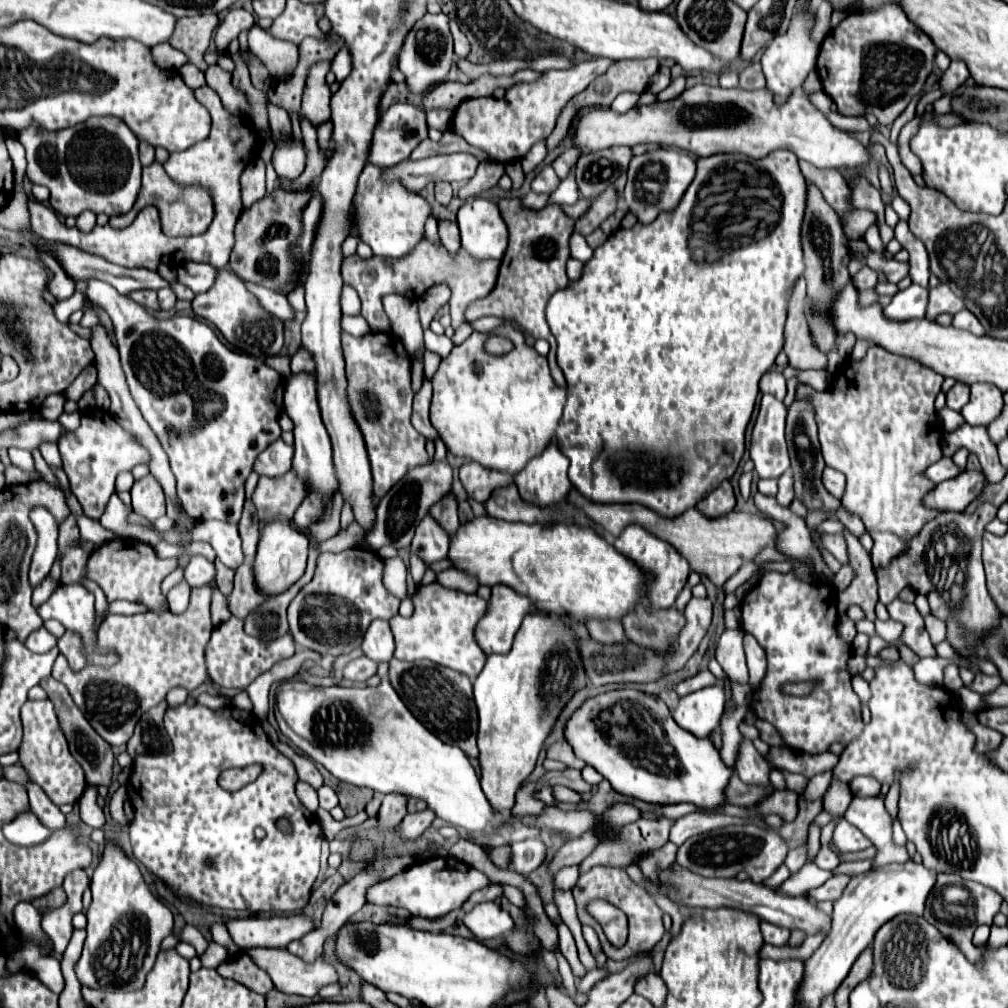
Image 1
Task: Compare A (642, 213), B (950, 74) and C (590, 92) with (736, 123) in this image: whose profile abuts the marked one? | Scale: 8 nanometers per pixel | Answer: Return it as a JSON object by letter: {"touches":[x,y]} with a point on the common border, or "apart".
{"A":{"touches":[680,149]},"B":"apart","C":{"touches":[590,106]}}

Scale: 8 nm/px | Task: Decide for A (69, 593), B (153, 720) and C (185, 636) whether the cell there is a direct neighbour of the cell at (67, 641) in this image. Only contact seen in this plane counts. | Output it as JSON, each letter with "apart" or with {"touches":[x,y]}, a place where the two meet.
{"A":{"touches":[82,645]},"B":"apart","C":{"touches":[69,663]}}

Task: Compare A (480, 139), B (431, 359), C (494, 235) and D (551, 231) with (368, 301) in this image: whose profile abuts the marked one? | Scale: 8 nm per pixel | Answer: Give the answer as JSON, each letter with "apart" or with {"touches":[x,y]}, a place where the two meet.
{"A":"apart","B":"apart","C":{"touches":[478,258]},"D":{"touches":[484,296]}}

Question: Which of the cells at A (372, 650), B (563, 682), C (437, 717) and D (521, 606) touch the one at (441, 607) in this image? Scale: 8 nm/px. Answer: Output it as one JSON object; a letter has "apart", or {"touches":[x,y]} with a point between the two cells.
{"A":{"touches":[394,638]},"B":{"touches":[481,669]},"C":{"touches":[434,663]},"D":{"touches":[474,630]}}

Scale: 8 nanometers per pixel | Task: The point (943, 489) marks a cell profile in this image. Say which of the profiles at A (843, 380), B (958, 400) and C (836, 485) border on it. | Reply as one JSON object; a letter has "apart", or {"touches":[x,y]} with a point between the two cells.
{"A":{"touches":[926,504]},"B":"apart","C":"apart"}

